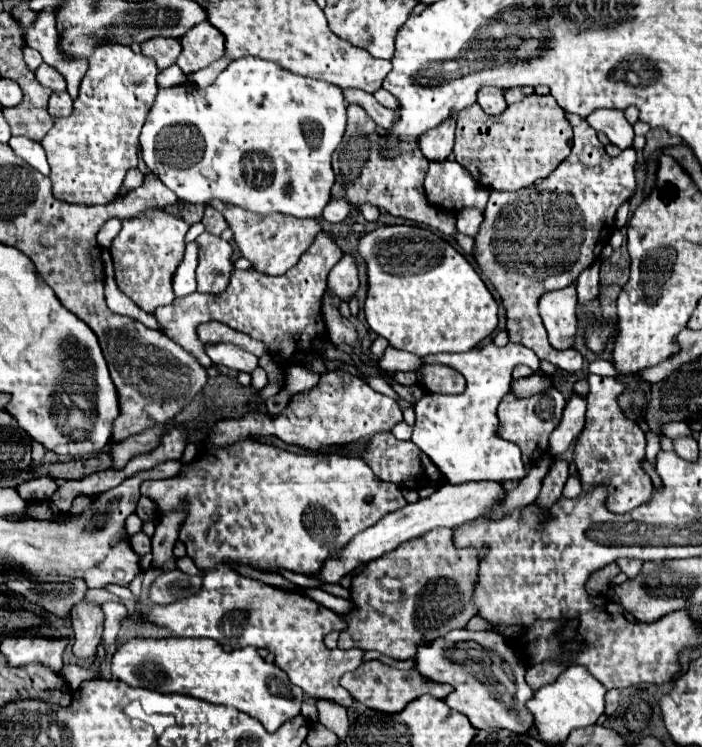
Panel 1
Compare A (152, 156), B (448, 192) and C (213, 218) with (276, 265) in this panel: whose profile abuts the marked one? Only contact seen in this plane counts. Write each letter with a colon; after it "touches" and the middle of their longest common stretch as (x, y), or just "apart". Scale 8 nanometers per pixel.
A: touches (261, 213)
B: apart
C: touches (221, 214)

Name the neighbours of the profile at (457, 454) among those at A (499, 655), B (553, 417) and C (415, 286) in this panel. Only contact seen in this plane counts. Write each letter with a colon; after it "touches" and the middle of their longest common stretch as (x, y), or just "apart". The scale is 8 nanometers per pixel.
A: apart
B: touches (505, 439)
C: touches (450, 352)

